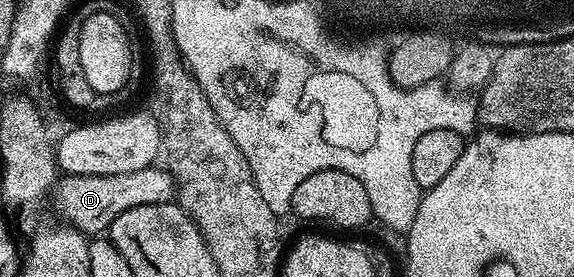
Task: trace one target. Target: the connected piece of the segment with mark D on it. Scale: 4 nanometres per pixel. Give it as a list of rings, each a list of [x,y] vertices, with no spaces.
[[[160,164],[138,168],[138,172],[118,172],[110,176],[78,176],[69,174],[61,177],[54,187],[56,210],[65,223],[81,230],[86,236],[100,236],[114,224],[122,212],[135,206],[162,204],[173,201],[177,185],[169,169]]]

